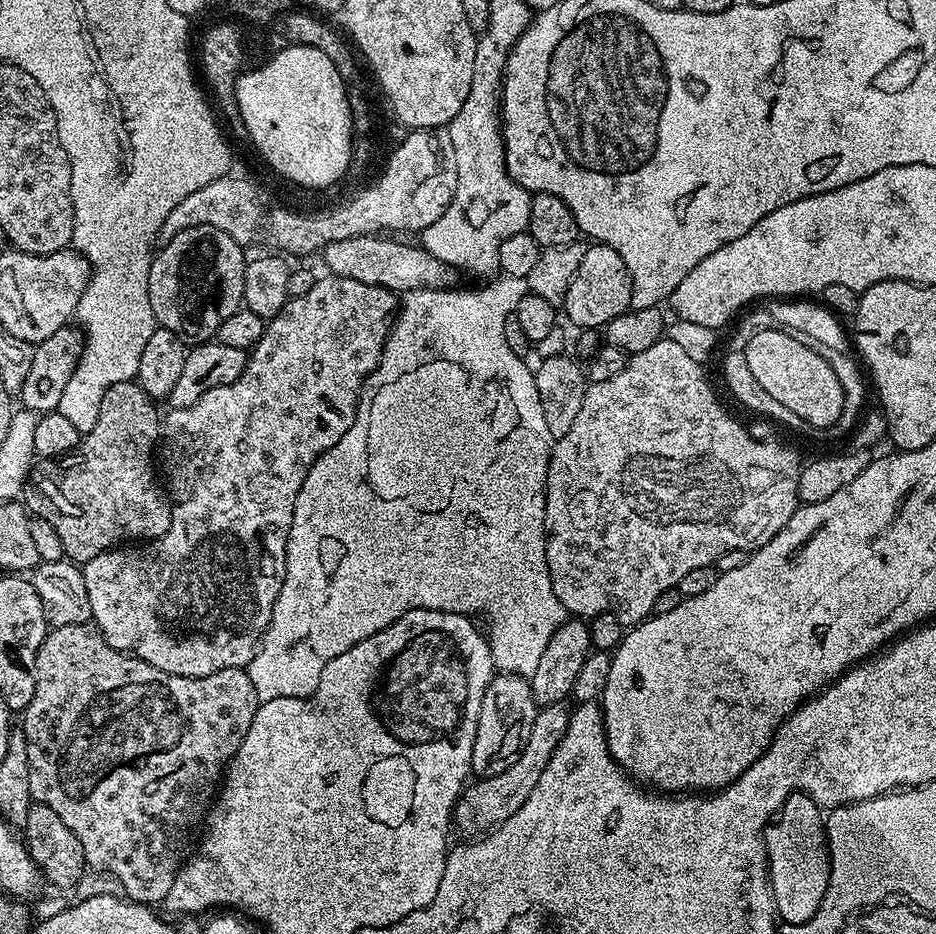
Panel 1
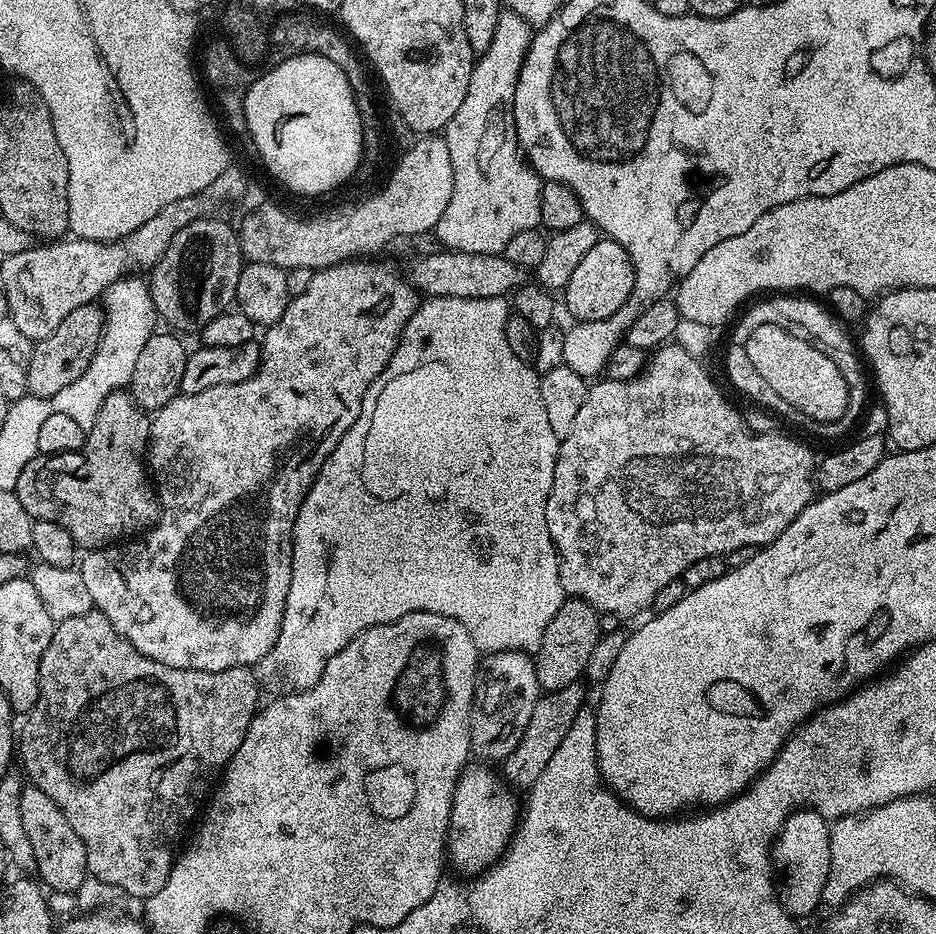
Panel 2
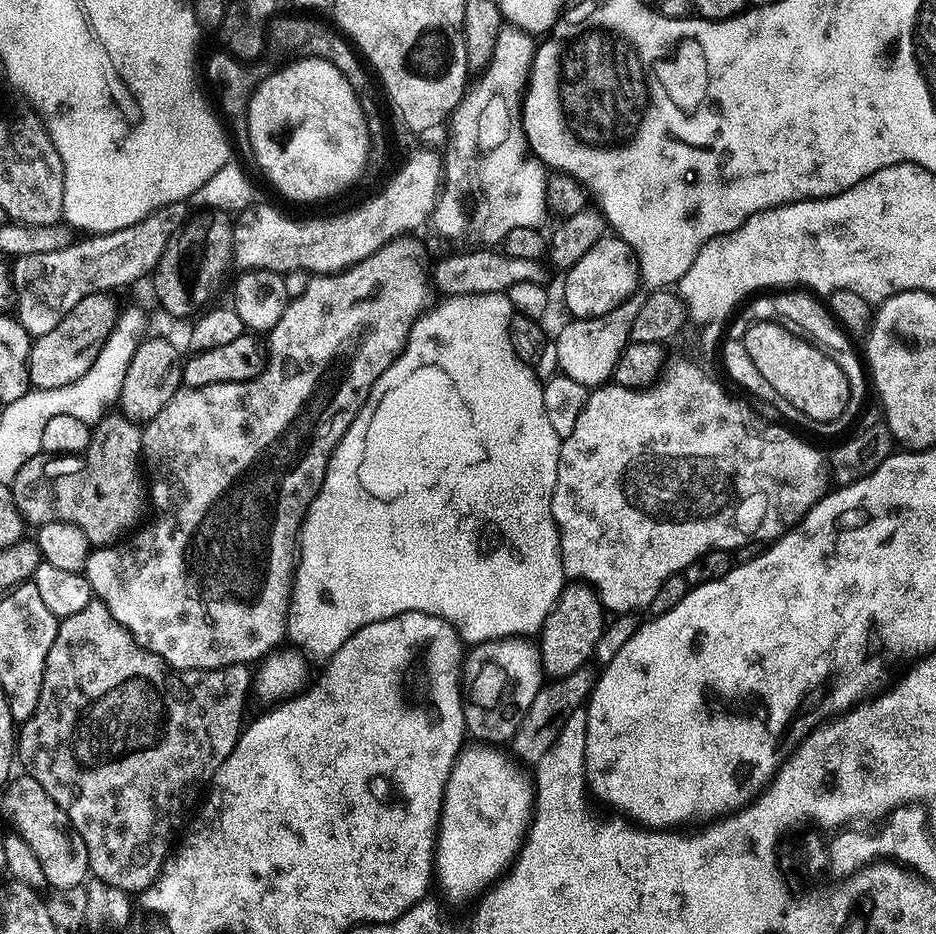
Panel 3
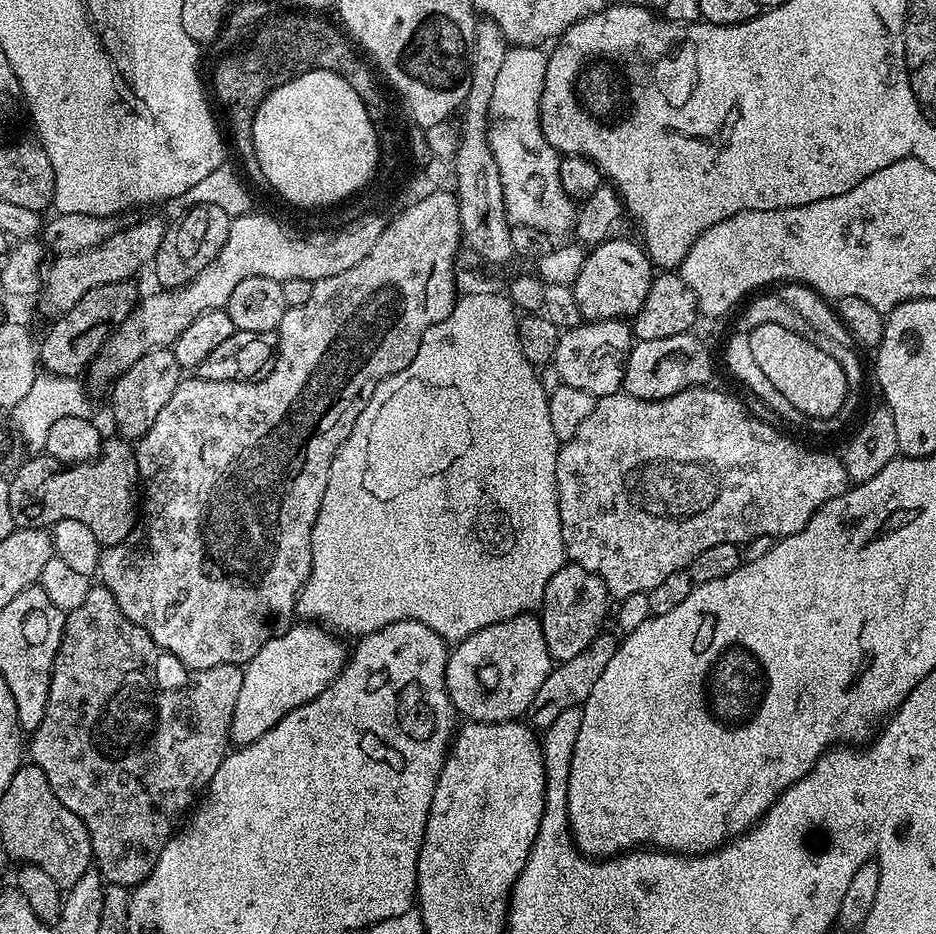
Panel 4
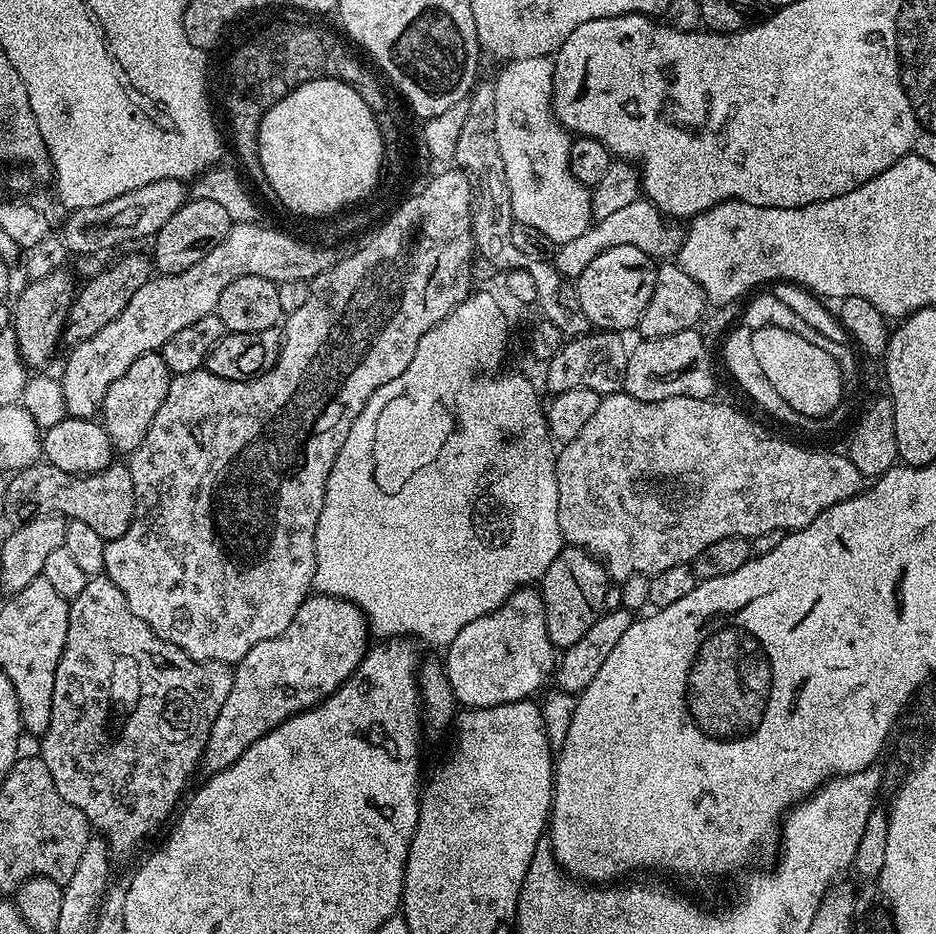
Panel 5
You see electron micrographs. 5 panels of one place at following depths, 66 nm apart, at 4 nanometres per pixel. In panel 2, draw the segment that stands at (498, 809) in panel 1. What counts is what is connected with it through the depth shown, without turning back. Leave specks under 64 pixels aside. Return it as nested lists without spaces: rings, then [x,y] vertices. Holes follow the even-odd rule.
[[[577,682],[570,686],[562,686],[562,690],[553,692],[544,692],[537,699],[534,710],[530,714],[528,727],[523,729],[520,741],[513,755],[509,756],[506,761],[508,767],[508,776],[523,790],[531,789],[532,783],[540,777],[542,770],[554,758],[562,738],[570,730],[574,718],[580,713],[581,708],[585,707],[583,683]]]

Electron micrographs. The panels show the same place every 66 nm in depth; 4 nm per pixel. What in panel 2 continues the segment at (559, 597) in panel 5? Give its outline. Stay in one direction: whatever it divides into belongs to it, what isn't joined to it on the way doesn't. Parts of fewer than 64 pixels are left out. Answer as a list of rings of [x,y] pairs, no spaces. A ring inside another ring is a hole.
[[[565,599],[550,626],[546,626],[546,634],[542,634],[542,642],[534,656],[536,677],[541,689],[553,692],[562,690],[562,686],[577,683],[585,675],[590,654],[594,654],[594,646],[600,641],[601,635],[600,617],[596,609],[584,600]]]

